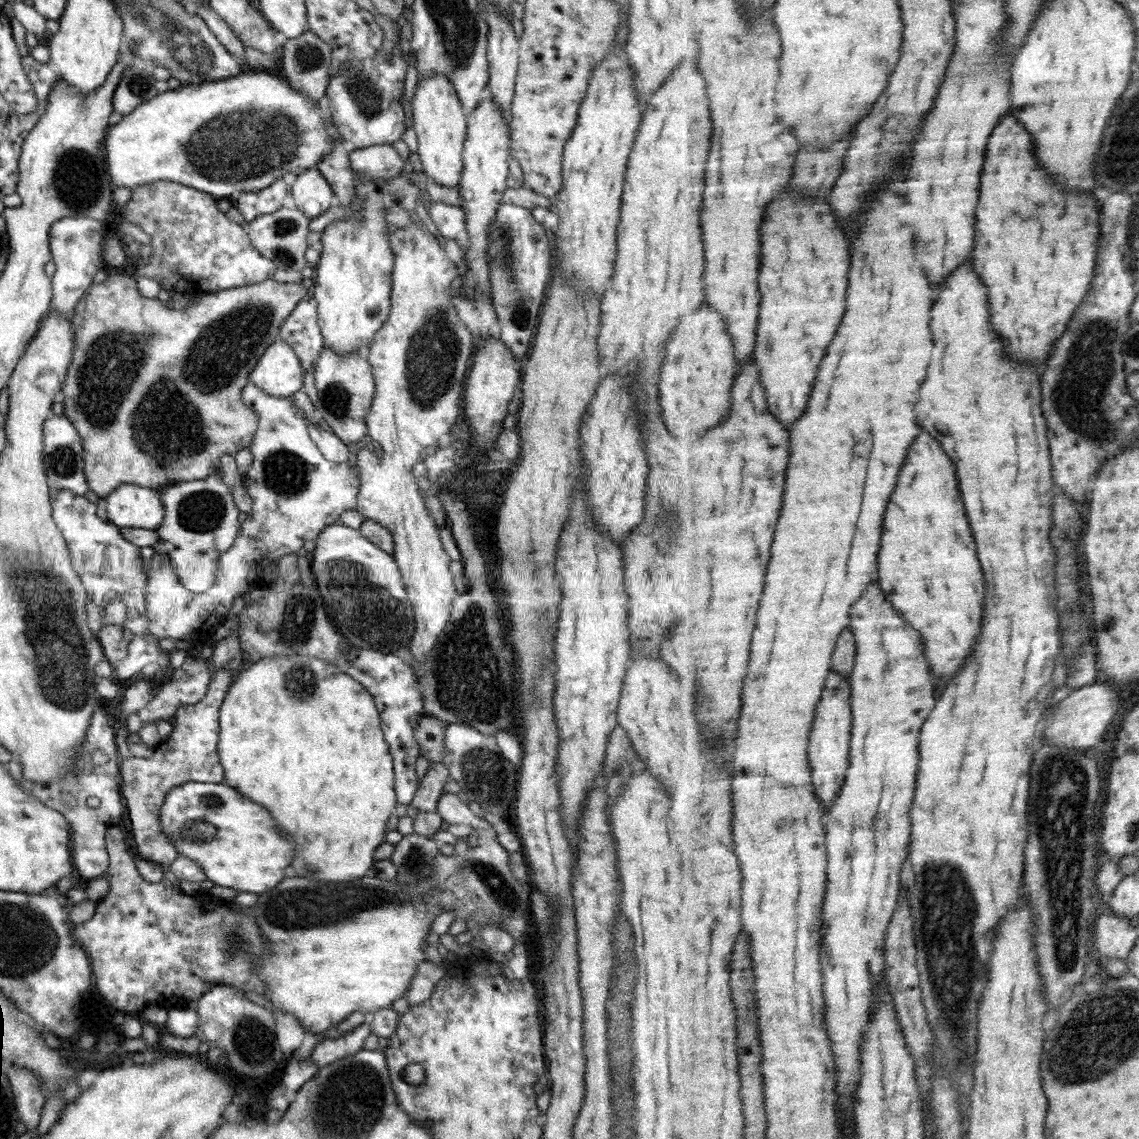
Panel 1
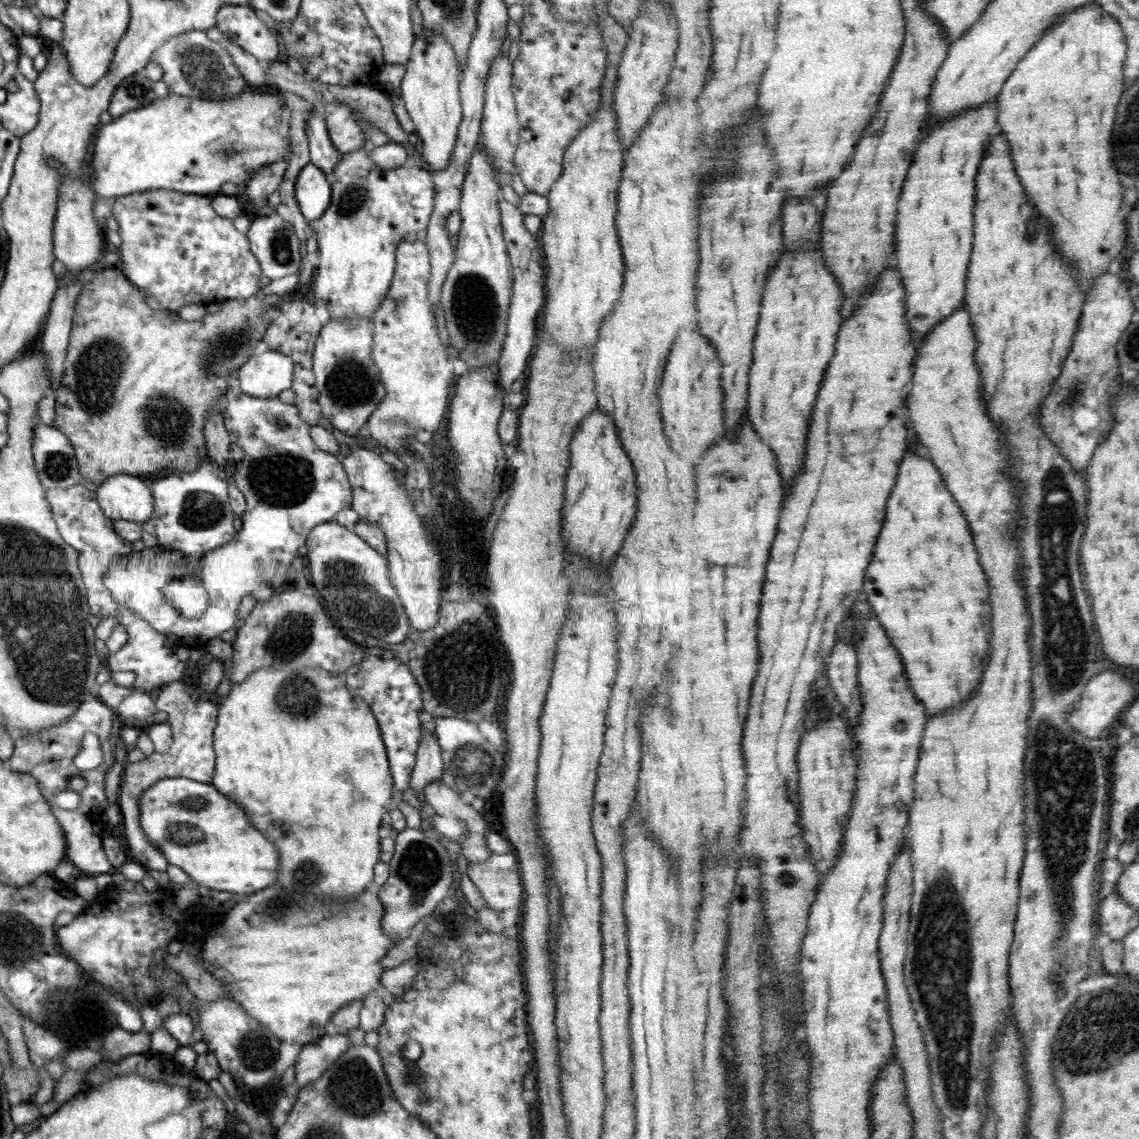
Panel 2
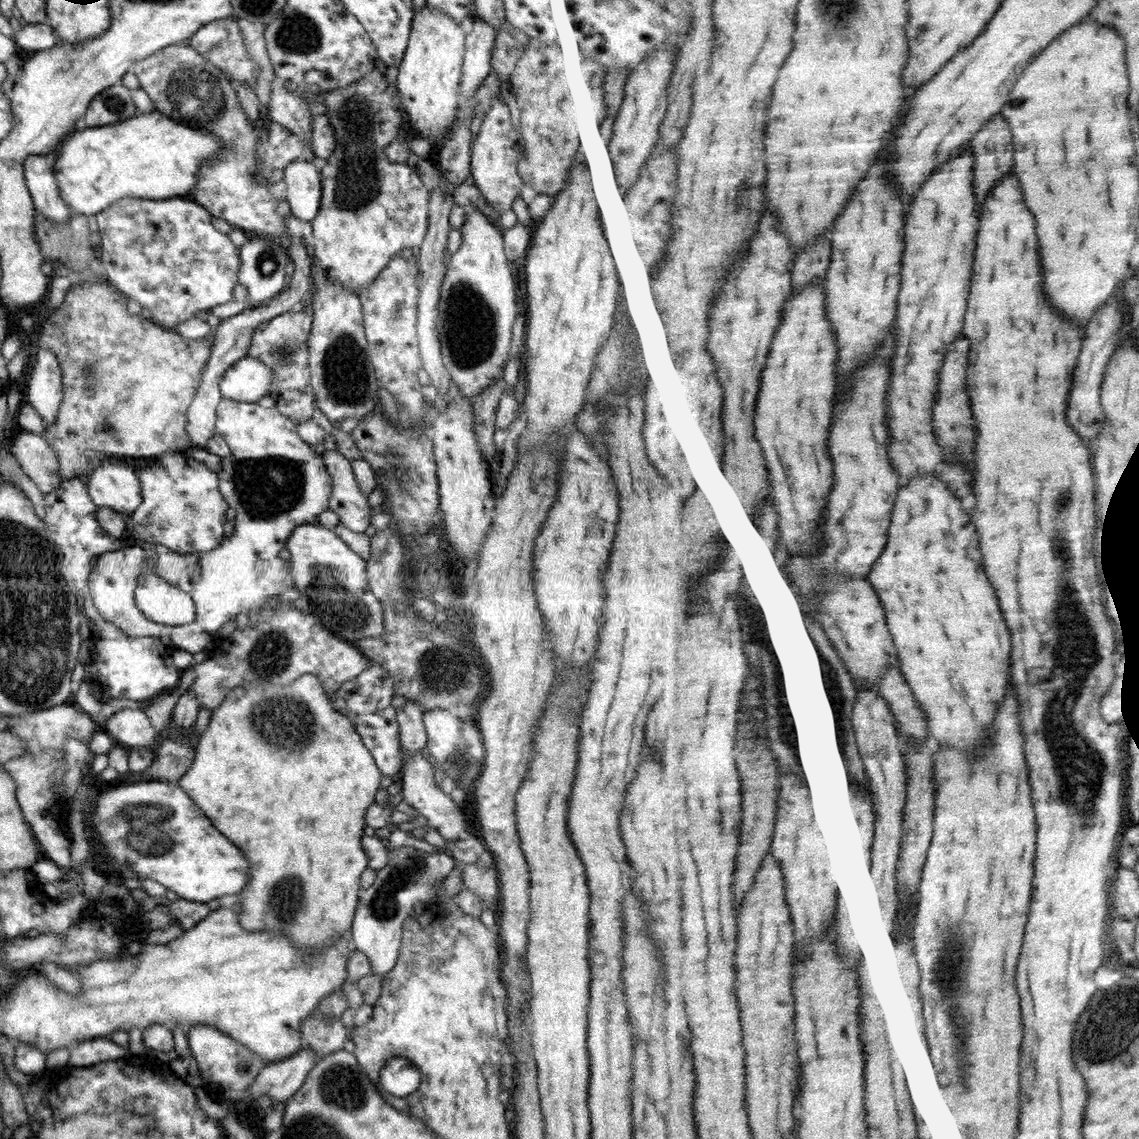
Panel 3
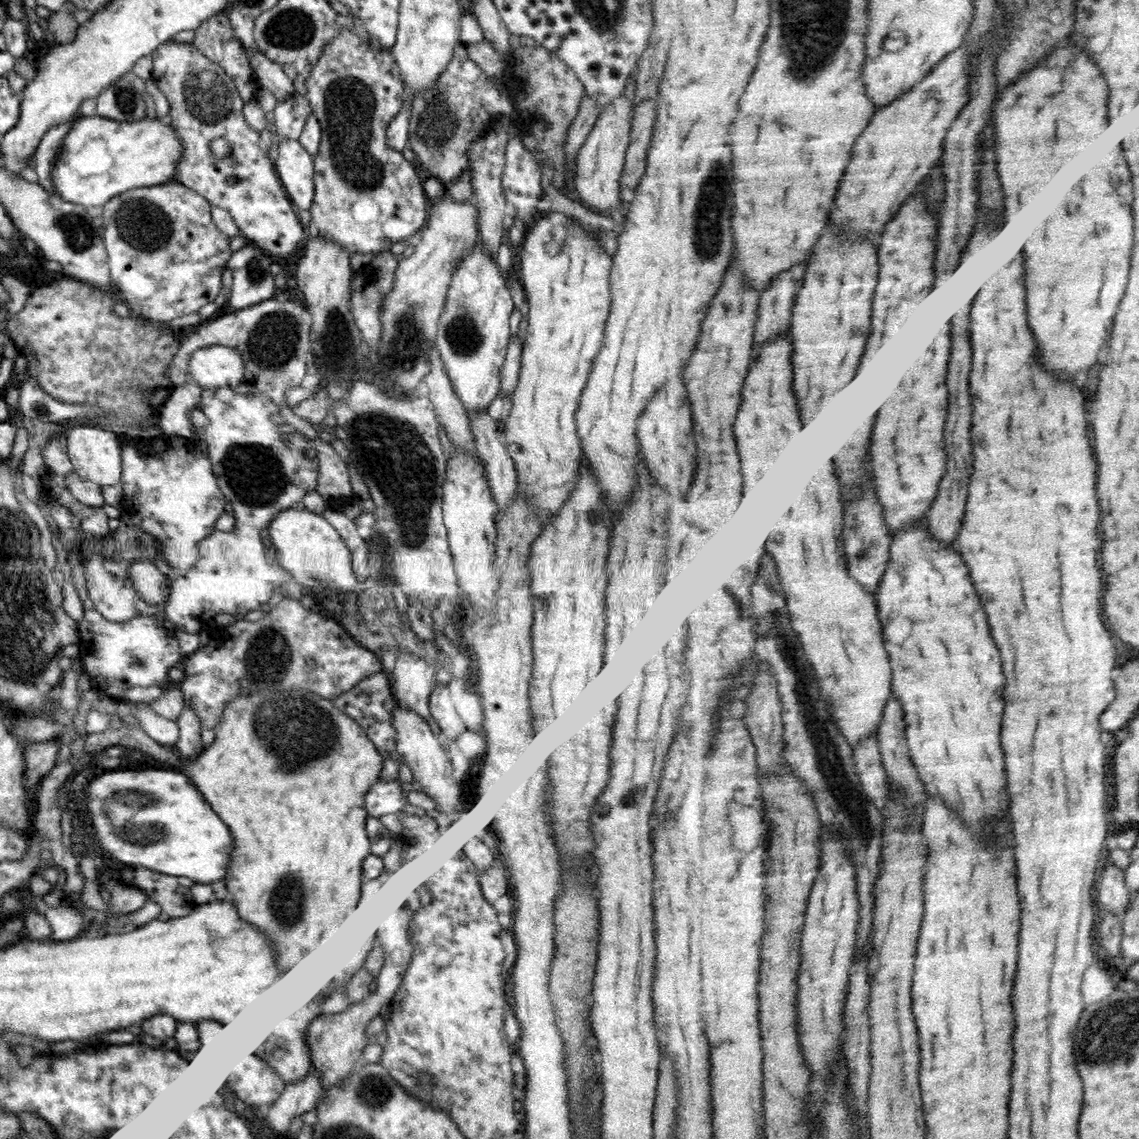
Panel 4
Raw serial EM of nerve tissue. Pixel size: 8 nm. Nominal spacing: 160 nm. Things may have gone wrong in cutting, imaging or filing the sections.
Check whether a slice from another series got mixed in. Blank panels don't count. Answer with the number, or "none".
none

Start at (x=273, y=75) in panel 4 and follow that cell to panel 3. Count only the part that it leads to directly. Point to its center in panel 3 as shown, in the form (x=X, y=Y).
(x=287, y=108)

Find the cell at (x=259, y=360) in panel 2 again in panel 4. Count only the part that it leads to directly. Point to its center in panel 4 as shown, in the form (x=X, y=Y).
(x=217, y=367)

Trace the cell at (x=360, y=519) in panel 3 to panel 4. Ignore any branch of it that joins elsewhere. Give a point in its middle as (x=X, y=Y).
(x=334, y=486)

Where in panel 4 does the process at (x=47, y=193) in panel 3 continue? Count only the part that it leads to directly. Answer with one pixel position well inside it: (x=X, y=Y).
(x=50, y=149)

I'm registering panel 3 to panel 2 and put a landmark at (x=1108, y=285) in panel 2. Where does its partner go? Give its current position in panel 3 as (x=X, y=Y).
(x=1116, y=282)

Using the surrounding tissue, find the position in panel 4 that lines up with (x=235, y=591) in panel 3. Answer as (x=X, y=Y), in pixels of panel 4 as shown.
(x=234, y=577)

